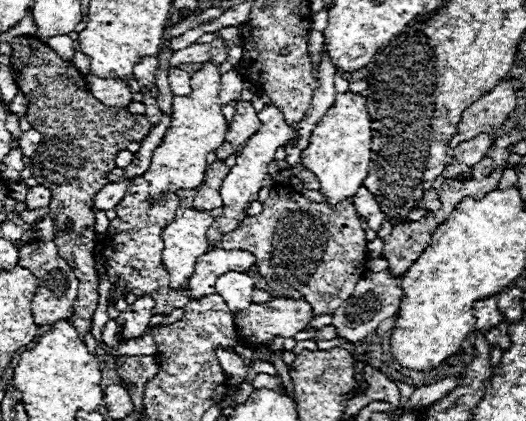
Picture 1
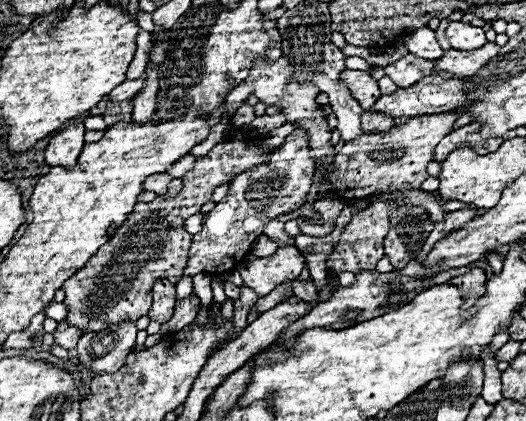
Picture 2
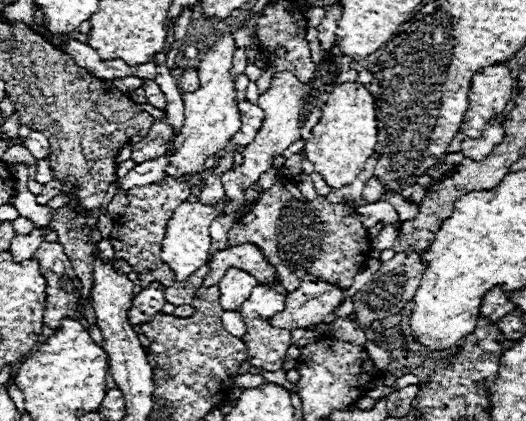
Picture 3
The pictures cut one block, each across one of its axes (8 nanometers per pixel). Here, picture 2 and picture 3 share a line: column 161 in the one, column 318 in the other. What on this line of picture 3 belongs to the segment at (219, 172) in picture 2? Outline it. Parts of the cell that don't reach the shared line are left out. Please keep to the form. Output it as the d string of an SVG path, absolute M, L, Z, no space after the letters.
M282 178L262 192L254 208L236 222L228 232L228 244L256 244L266 260L274 264L276 276L286 292L294 292L308 274L348 290L360 266L368 260L366 254L370 250L370 236L360 218L352 216L352 212L352 206L328 204L324 196L306 200L292 180Z

